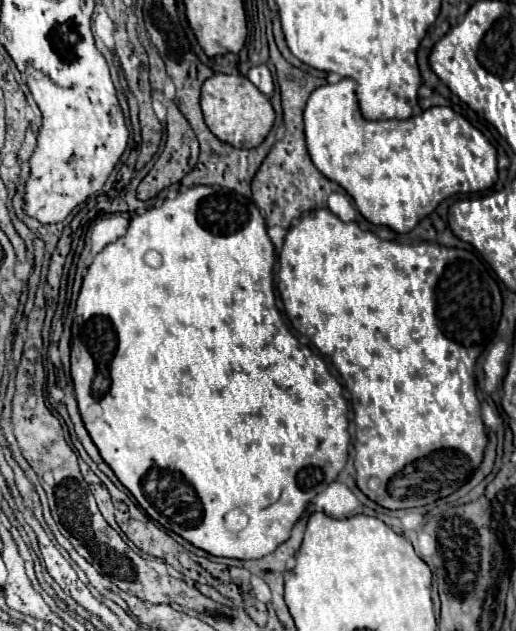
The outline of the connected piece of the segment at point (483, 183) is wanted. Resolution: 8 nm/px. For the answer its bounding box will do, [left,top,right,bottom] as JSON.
[306,73,498,233]

